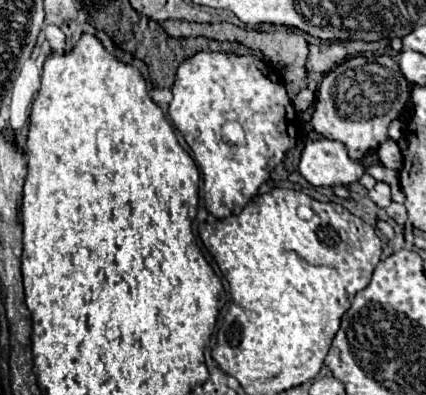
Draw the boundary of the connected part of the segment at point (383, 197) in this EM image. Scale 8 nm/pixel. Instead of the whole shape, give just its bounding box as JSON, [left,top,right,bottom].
[368,182,392,208]

